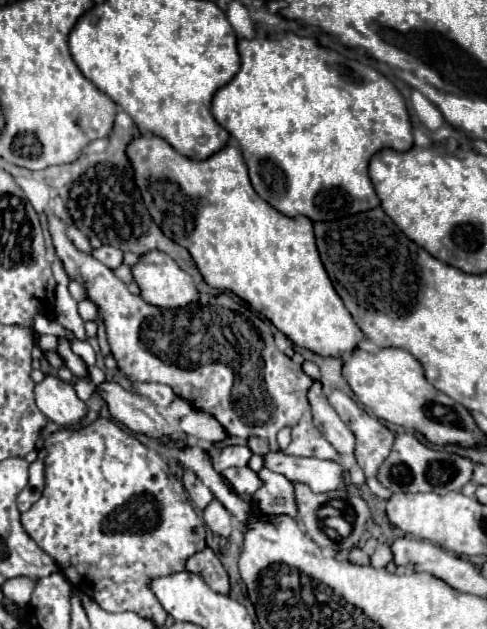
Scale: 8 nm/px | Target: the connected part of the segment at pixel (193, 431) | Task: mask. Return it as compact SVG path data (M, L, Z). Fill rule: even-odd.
M192 409L186 417L182 417L180 429L190 439L194 439L202 445L212 445L212 443L220 443L220 441L228 439L228 433L218 423L218 419L206 411L200 411L200 409Z

